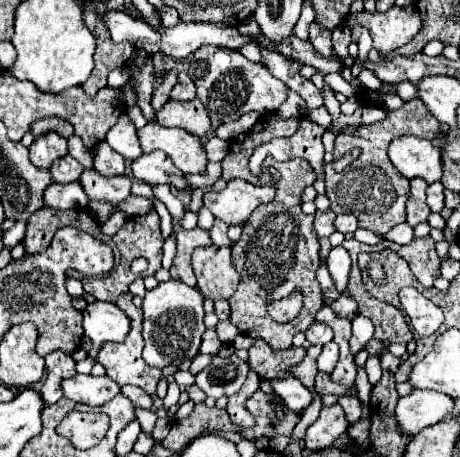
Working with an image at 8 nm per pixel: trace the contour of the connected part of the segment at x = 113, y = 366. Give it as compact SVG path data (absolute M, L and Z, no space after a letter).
M124 293L116 305L128 315L130 311L130 317L132 317L132 329L128 333L128 339L124 343L104 343L102 349L98 351L98 363L102 363L106 367L106 375L110 375L120 387L122 385L136 385L140 389L144 389L148 395L156 395L156 387L158 387L158 381L162 377L162 369L158 367L150 367L146 365L146 361L142 359L142 349L144 349L144 339L142 339L142 311L138 307L134 307L132 303L132 293Z

